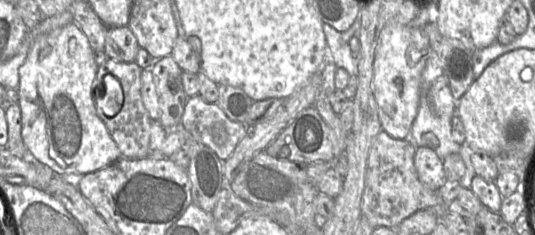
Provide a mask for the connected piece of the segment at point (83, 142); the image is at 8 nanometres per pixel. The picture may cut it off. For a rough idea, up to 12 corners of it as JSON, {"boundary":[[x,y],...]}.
{"boundary":[[76,23],[19,68],[24,144],[63,177],[122,158]]}

